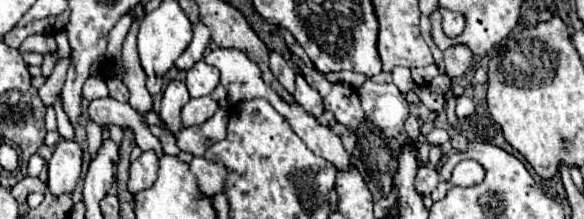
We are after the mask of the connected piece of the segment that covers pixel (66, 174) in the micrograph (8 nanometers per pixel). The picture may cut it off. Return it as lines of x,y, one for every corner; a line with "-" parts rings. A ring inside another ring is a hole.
60,140
48,160
48,186
54,196
70,194
76,188
82,168
82,148
74,140

